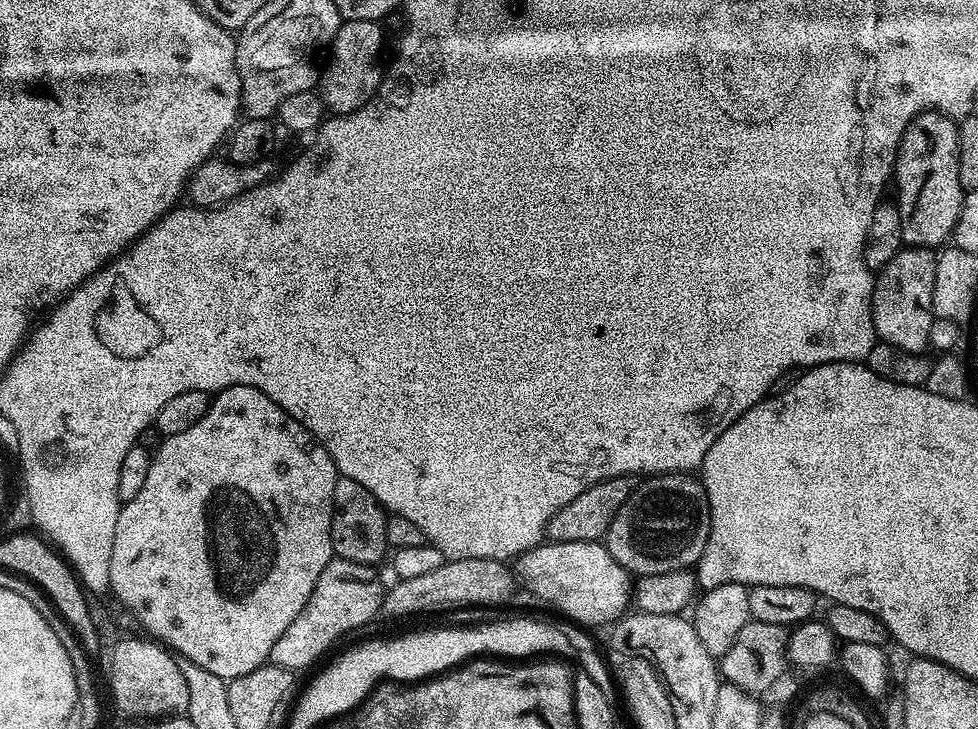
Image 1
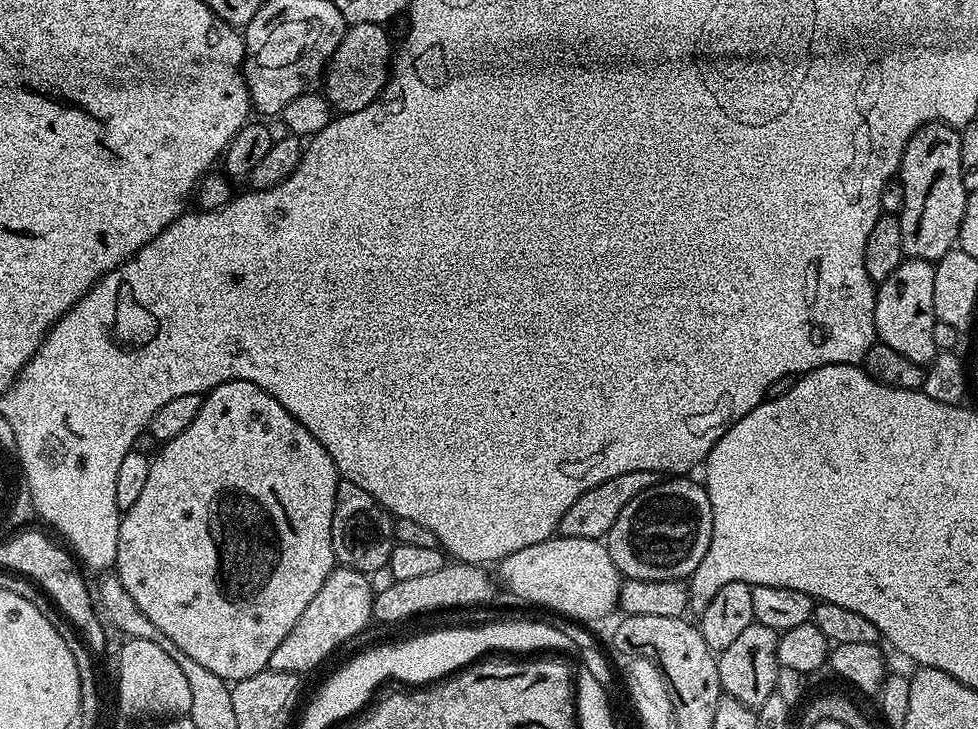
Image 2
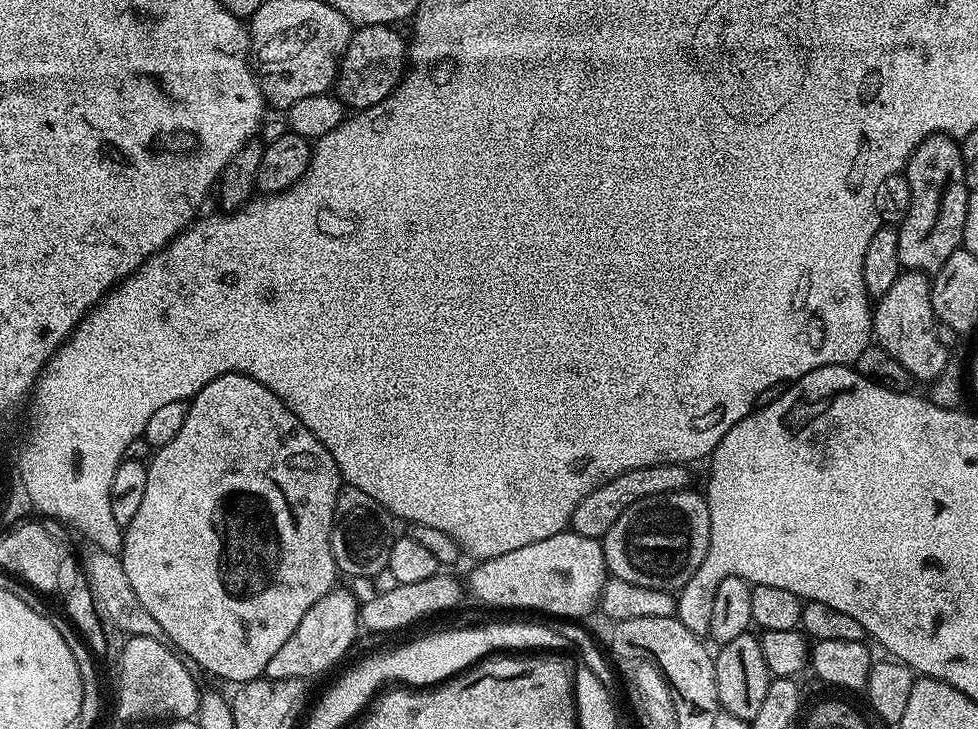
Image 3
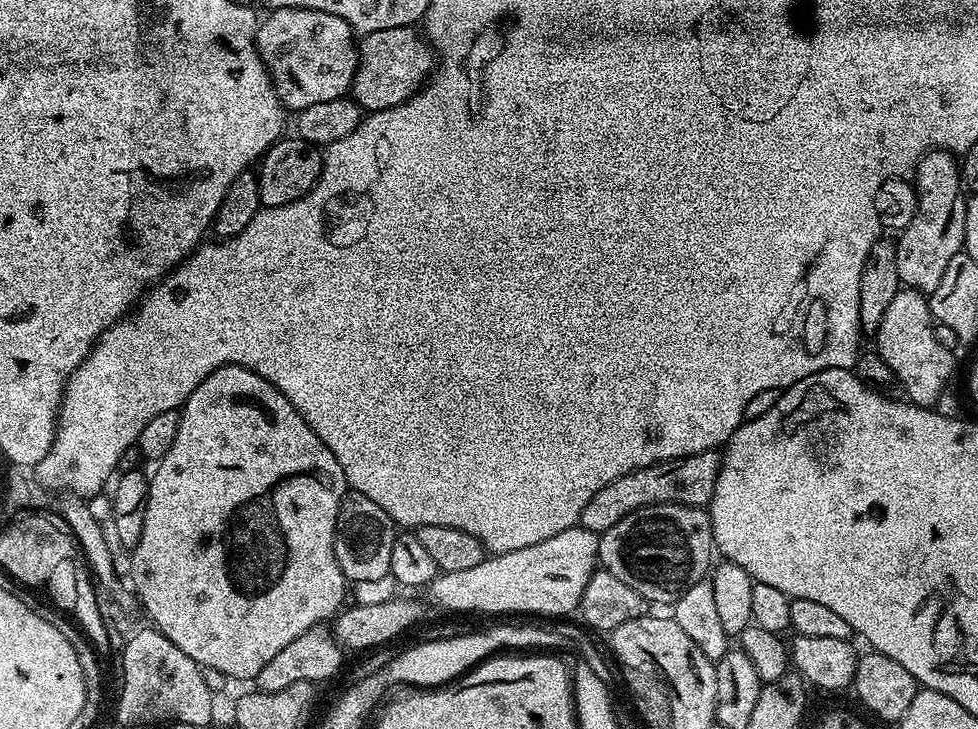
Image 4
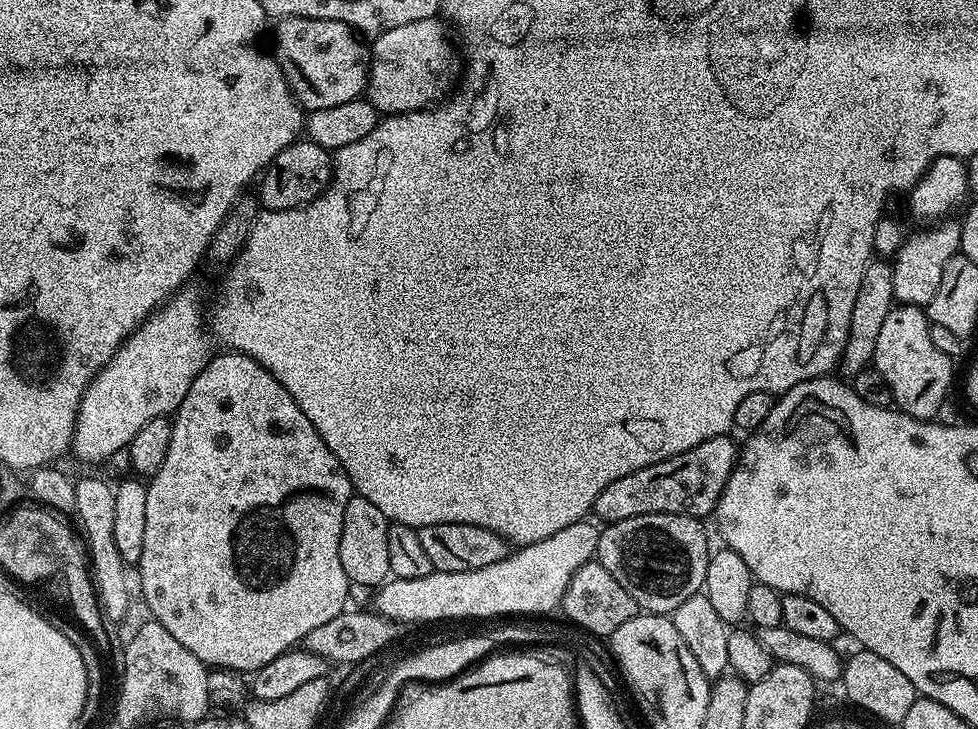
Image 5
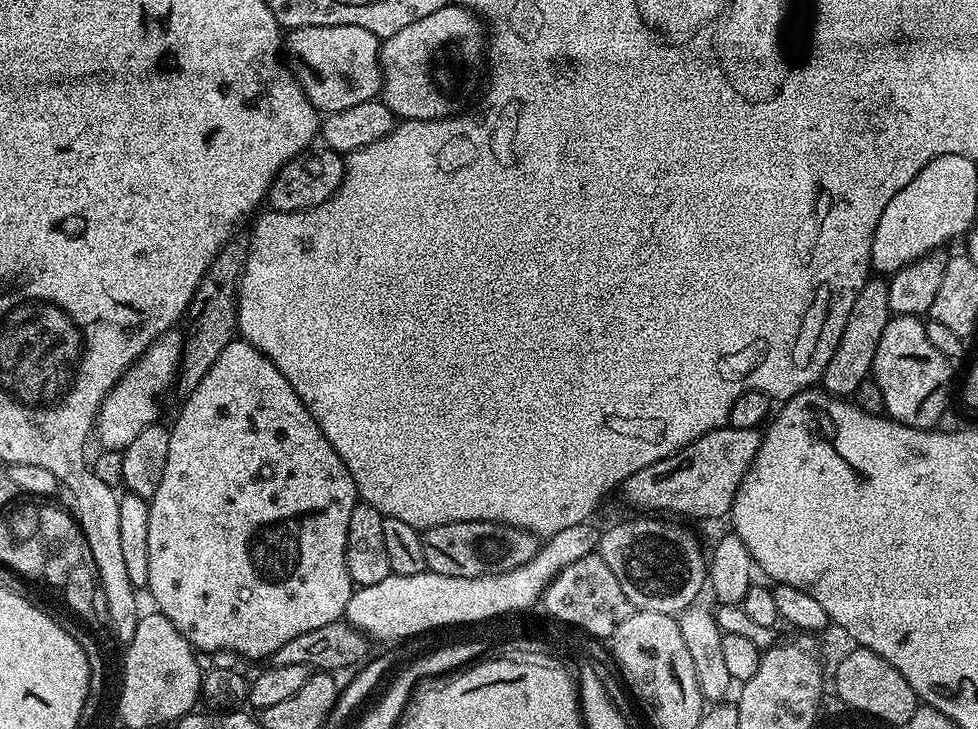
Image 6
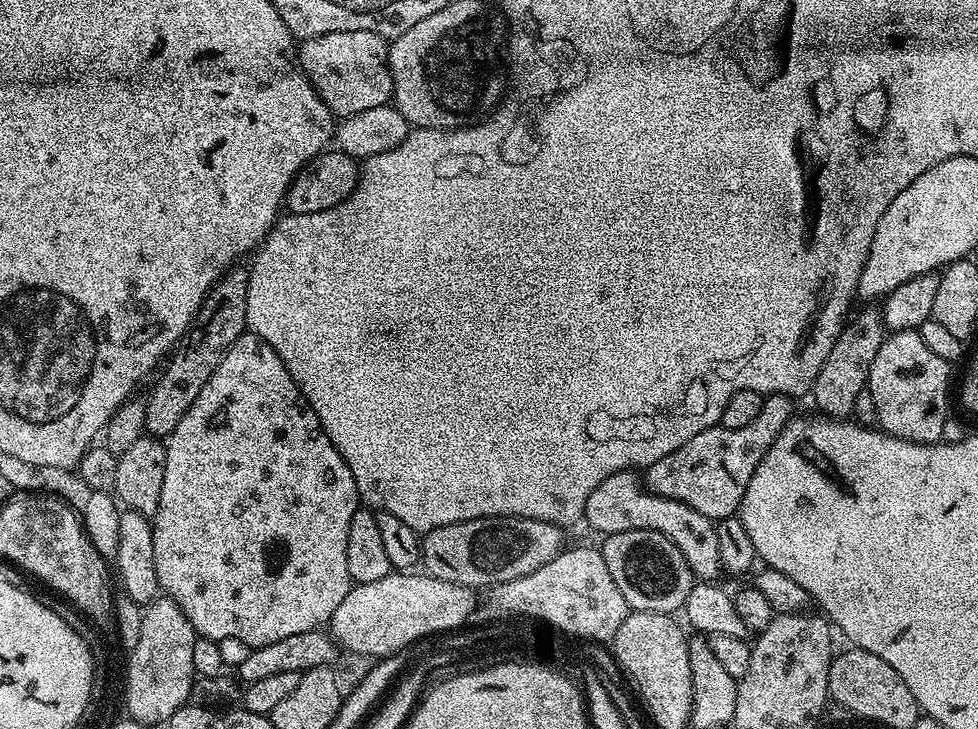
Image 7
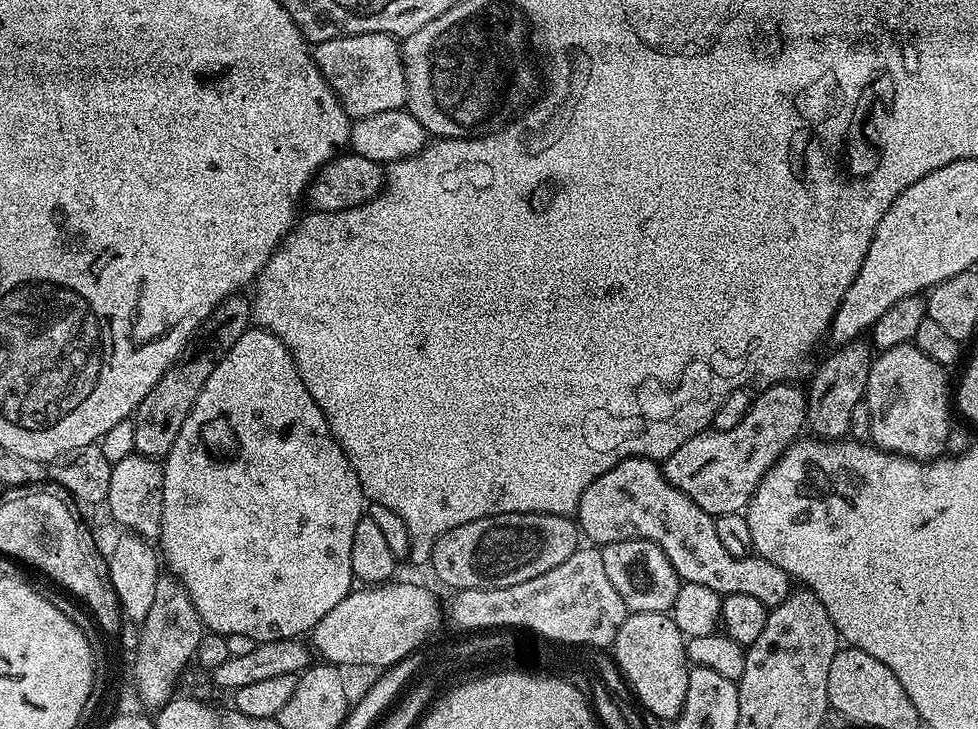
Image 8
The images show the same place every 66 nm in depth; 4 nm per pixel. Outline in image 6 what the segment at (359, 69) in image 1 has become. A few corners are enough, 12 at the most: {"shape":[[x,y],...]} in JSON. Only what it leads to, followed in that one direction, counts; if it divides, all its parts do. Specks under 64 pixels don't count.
{"shape":[[448,2],[380,46],[393,117],[443,120],[482,88],[486,25]]}

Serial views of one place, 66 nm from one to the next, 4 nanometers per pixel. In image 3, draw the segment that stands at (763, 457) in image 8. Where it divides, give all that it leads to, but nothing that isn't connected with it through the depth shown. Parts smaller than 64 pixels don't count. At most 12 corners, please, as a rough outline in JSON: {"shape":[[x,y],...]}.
{"shape":[[689,469],[618,474],[578,502],[571,531],[600,540],[634,502],[688,488]]}

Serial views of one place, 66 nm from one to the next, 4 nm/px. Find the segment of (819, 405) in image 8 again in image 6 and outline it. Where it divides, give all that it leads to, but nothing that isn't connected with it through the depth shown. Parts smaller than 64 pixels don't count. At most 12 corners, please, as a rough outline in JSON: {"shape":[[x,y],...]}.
{"shape":[[869,278],[822,377],[855,397],[893,315],[888,280]]}

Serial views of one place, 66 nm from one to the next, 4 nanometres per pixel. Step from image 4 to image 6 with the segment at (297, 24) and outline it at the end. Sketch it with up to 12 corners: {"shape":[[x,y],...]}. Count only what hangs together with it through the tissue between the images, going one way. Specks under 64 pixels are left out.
{"shape":[[302,26],[282,44],[321,113],[380,96],[381,37]]}

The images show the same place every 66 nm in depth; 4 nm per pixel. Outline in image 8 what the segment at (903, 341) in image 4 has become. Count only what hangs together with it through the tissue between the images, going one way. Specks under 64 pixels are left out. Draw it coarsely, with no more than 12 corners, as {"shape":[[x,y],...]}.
{"shape":[[915,343],[873,359],[871,443],[931,462],[952,424],[949,373]]}

